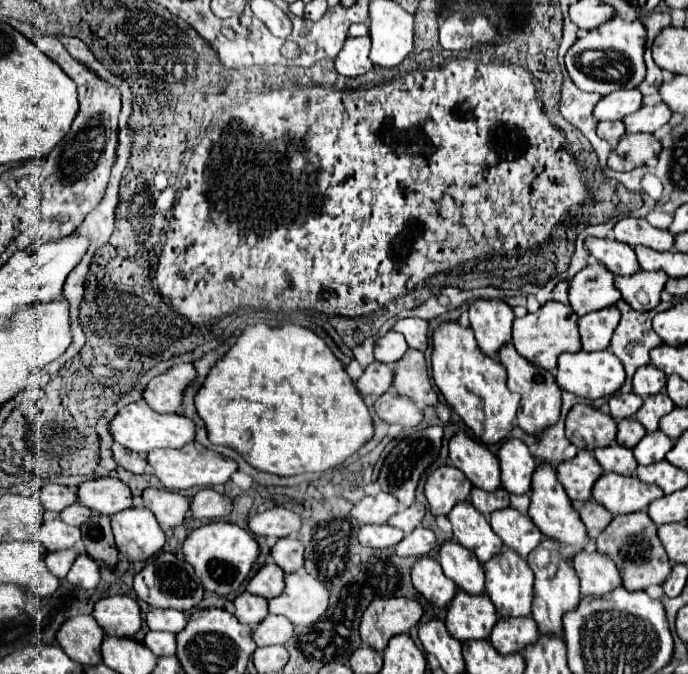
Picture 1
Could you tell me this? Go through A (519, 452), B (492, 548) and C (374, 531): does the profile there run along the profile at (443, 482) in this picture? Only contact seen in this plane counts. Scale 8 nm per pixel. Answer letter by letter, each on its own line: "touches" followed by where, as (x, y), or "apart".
A: apart
B: touches (455, 503)
C: apart

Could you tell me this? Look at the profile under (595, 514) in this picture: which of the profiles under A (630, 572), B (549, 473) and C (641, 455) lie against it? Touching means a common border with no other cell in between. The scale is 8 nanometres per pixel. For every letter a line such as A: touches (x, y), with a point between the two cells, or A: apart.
A: touches (606, 526)
B: touches (579, 516)
C: apart

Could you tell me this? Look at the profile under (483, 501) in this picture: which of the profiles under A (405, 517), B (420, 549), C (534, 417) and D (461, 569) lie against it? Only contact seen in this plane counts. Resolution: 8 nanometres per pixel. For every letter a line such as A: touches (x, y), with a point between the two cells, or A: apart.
A: apart
B: apart
C: apart
D: apart

